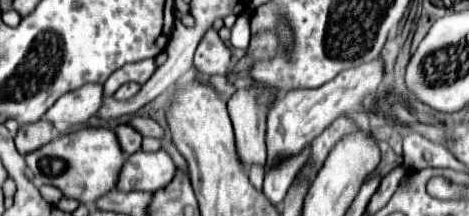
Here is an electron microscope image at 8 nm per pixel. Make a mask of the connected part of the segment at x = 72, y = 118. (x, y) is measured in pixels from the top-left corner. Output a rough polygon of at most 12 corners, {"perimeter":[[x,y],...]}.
{"perimeter":[[102,85],[64,93],[44,117],[60,129],[98,113]]}

